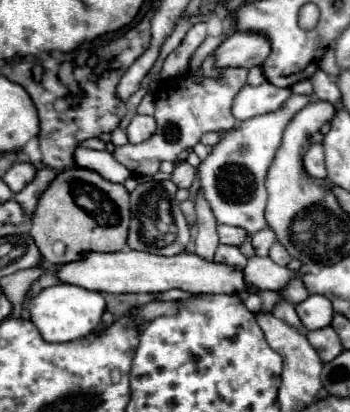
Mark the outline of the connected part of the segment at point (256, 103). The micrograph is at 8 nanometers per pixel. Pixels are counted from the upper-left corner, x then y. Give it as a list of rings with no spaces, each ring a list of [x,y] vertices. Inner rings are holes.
[[[264,81],[258,87],[246,85],[234,99],[232,115],[238,121],[246,121],[256,115],[266,115],[266,113],[278,111],[290,99],[290,95],[292,95],[290,89],[274,87],[270,81]]]

